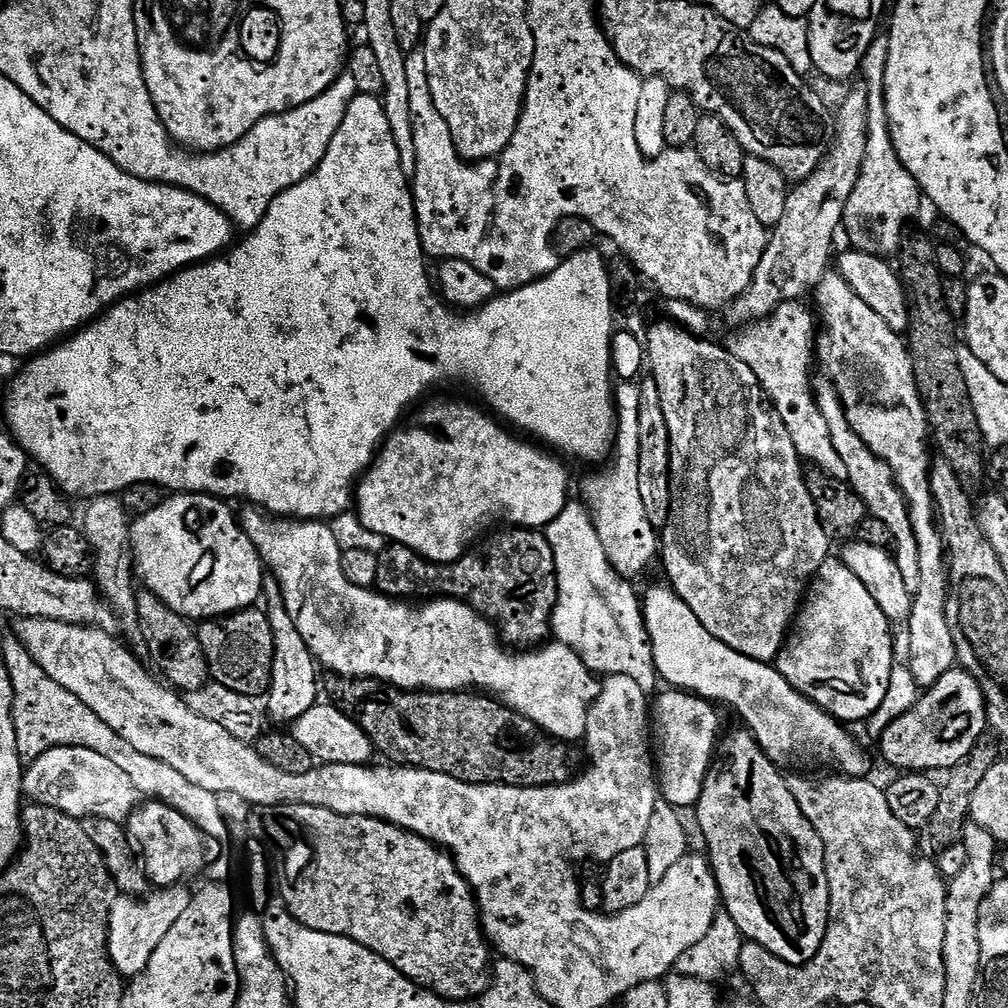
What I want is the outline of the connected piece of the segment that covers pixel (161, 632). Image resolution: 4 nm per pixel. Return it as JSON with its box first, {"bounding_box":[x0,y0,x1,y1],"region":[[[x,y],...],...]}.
{"bounding_box":[137,590,209,694],"region":[[[147,590],[137,591],[138,616],[144,634],[144,645],[148,647],[147,659],[156,660],[160,667],[159,675],[173,689],[187,694],[198,690],[202,685],[209,683],[208,663],[206,654],[202,654],[202,646],[196,637],[196,628],[184,617],[179,616],[162,598]]]}

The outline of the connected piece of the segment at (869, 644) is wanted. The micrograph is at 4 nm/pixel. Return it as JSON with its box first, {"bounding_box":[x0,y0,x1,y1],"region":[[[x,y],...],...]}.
{"bounding_box":[774,554,897,722],"region":[[[832,554],[829,555],[826,562],[822,562],[822,566],[816,571],[816,575],[812,577],[811,585],[806,593],[806,602],[801,603],[798,609],[798,615],[790,629],[790,638],[785,639],[780,655],[774,661],[774,667],[790,682],[790,686],[794,686],[794,690],[801,692],[807,700],[813,700],[814,703],[819,704],[825,712],[829,712],[836,720],[841,722],[849,722],[848,720],[867,721],[878,710],[878,706],[882,706],[882,698],[886,698],[886,690],[890,690],[890,674],[897,663],[896,648],[892,645],[892,628],[893,625],[886,614],[882,612],[878,602],[874,600],[874,594],[870,594],[870,590],[866,586],[862,586],[858,574],[854,574],[845,566],[839,555]]]}

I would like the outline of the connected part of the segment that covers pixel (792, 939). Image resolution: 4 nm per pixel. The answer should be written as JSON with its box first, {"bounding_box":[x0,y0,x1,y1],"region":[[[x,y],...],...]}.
{"bounding_box":[694,730,831,964],"region":[[[748,730],[727,736],[728,733],[719,741],[719,759],[709,768],[700,801],[694,809],[708,847],[708,862],[720,887],[723,911],[734,918],[745,941],[770,950],[770,954],[782,958],[782,962],[805,964],[818,954],[828,929],[831,891],[826,878],[822,838],[818,838],[814,826],[810,826],[806,814],[802,814],[789,777],[760,748],[755,736]]]}

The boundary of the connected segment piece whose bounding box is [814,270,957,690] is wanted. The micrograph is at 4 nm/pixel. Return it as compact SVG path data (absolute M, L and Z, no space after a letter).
M829 271L828 275L823 276L820 279L819 286L814 289L814 297L815 296L816 304L820 307L820 320L824 323L824 340L828 343L828 353L824 356L824 362L828 366L828 372L826 372L827 379L831 380L832 384L836 388L836 393L840 398L840 404L844 407L844 413L848 419L848 425L850 425L850 427L852 427L852 429L854 429L854 431L862 438L862 442L866 442L866 446L870 446L870 450L878 459L885 460L885 462L890 466L890 470L896 476L896 485L902 490L904 499L908 501L908 507L912 513L912 529L914 530L914 538L918 542L918 558L920 559L920 585L914 594L912 612L908 615L906 621L906 627L908 627L908 656L912 659L912 661L910 661L910 667L917 685L919 685L921 689L927 690L934 686L934 682L938 682L938 678L942 678L945 674L951 672L954 665L957 663L957 637L954 635L953 625L952 628L948 625L948 616L950 620L950 608L947 608L947 604L950 604L950 572L946 567L946 545L944 537L938 527L938 512L932 503L932 489L930 487L930 460L927 460L928 444L930 440L930 423L928 420L928 411L924 408L924 398L920 395L920 386L916 381L916 370L914 368L914 362L912 361L912 353L909 345L906 343L905 337L901 335L901 333L895 332L894 329L892 329L892 327L890 327L890 325L880 317L880 315L874 314L874 310L870 310L870 306L866 306L866 302L862 302L862 298L858 298L858 294L854 294L852 287L840 277L839 271Z

